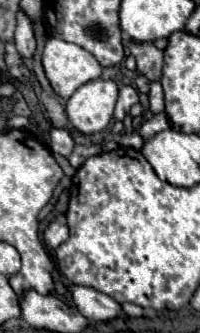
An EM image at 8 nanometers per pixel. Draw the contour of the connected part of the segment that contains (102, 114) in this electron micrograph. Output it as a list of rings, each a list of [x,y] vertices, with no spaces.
[[[91,80],[79,86],[65,104],[69,122],[83,134],[95,134],[107,128],[117,102],[117,84],[113,80]]]

